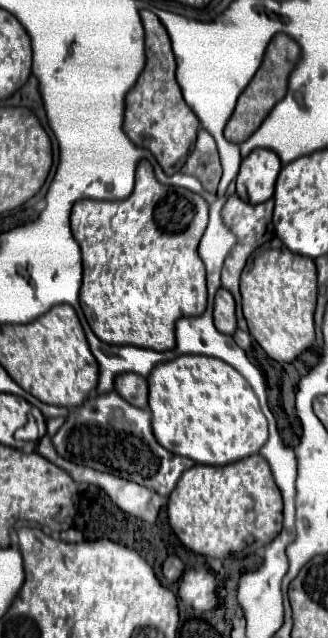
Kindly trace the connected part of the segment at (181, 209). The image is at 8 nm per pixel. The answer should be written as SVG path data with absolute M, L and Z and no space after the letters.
M140 160L136 168L136 184L130 194L130 198L124 200L114 200L114 202L98 202L98 200L78 200L72 208L72 234L76 242L80 244L82 250L82 262L84 262L84 278L82 278L82 288L80 288L80 306L82 312L92 328L92 332L106 344L132 344L140 348L150 348L156 352L172 350L176 346L174 340L174 324L182 316L198 316L206 308L206 272L204 264L198 256L198 242L206 230L208 224L208 204L202 200L202 196L186 190L186 188L176 188L176 186L164 186L154 178L154 170L148 160Z

